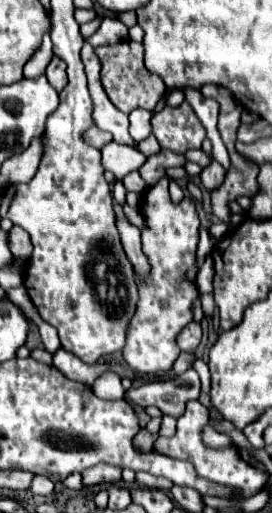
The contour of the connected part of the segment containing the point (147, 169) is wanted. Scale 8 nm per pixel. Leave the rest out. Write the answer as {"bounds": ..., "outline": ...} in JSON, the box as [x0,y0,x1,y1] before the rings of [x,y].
{"bounds":[140,151,186,185],"outline":[[[160,151],[156,155],[150,155],[146,163],[140,167],[140,175],[148,185],[156,185],[170,167],[182,167],[186,163],[186,157],[182,153],[174,151]]]}

